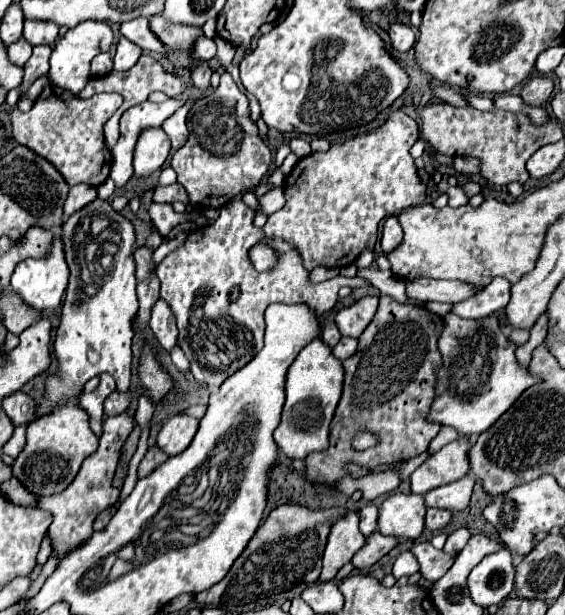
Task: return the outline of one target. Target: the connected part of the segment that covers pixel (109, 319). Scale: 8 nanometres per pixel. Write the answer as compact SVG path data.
M97 198L63 224L61 240L71 276L63 298L63 318L53 344L57 374L47 380L47 398L51 406L39 404L37 416L79 396L87 378L97 376L97 372L109 372L117 382L117 392L127 392L131 386L131 320L137 312L133 258L133 250L137 248L135 228L109 200Z

